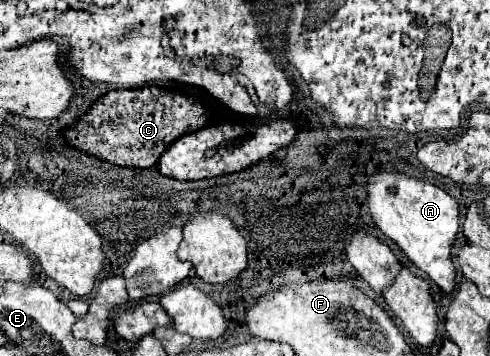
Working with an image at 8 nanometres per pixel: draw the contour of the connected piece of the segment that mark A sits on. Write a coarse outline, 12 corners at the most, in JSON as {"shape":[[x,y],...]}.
{"shape":[[368,175],[376,227],[444,293],[456,199],[424,179]]}

